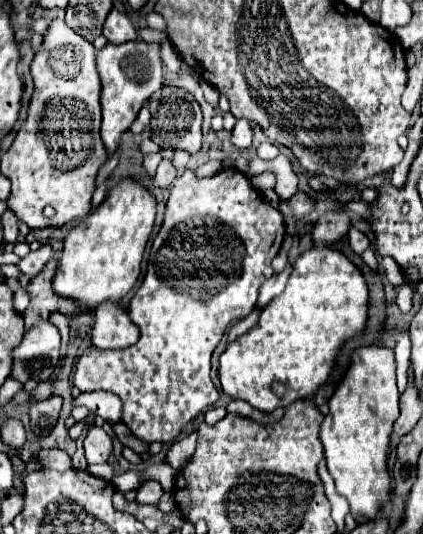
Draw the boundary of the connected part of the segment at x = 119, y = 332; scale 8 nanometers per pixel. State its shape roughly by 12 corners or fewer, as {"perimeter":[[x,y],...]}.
{"perimeter":[[119,303],[95,311],[91,345],[125,349],[139,341],[139,329]]}

